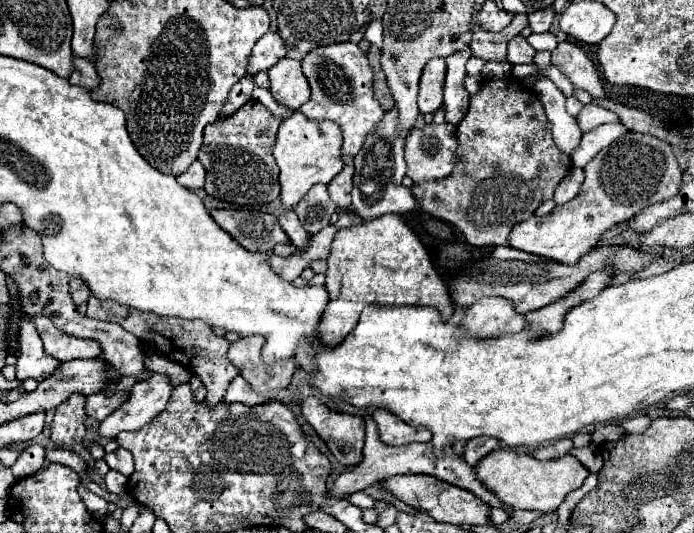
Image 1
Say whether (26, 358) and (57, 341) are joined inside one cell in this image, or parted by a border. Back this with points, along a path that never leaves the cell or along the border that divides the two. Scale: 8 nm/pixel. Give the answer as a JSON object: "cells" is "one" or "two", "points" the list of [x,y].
{"cells":"two","points":[[32,317],[33,322],[36,324],[36,329],[39,331],[45,352],[60,363]]}

